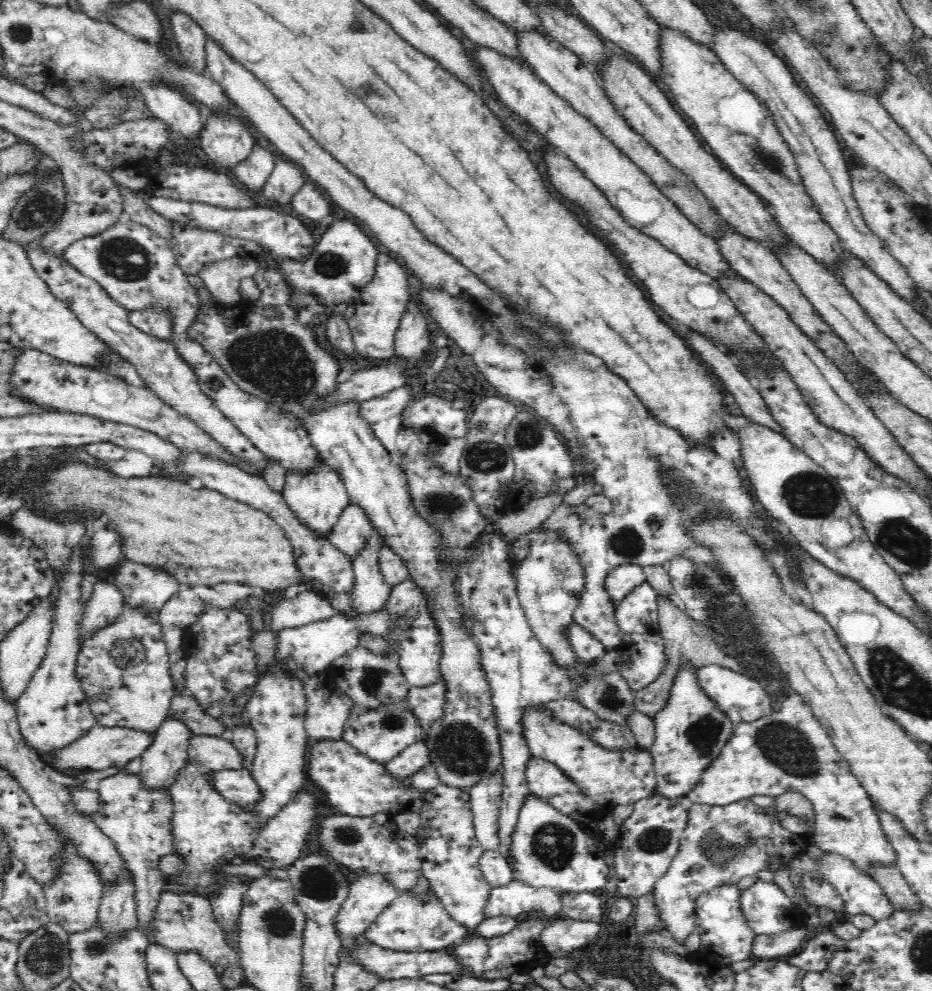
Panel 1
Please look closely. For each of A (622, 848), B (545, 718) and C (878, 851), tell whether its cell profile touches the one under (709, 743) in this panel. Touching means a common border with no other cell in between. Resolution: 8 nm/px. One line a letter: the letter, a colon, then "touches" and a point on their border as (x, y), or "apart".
A: touches (669, 798)
B: touches (655, 769)
C: touches (711, 762)

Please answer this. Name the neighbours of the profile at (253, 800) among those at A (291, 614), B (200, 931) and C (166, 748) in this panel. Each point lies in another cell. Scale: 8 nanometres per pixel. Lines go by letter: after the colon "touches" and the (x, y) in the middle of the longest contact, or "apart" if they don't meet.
A: apart
B: apart
C: apart

